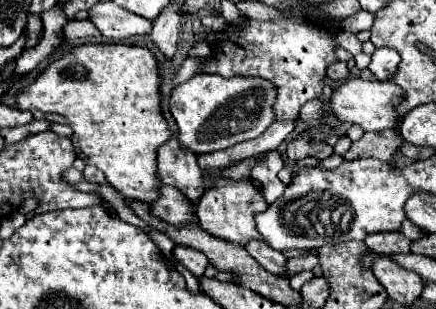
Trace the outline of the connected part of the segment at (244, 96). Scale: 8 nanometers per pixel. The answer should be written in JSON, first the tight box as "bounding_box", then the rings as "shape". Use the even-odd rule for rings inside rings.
{"bounding_box":[171,73,275,155],"shape":[[[201,73],[181,83],[173,91],[171,113],[179,125],[183,149],[199,155],[259,137],[275,121],[275,93],[275,83],[263,77],[221,77],[215,73]]]}

